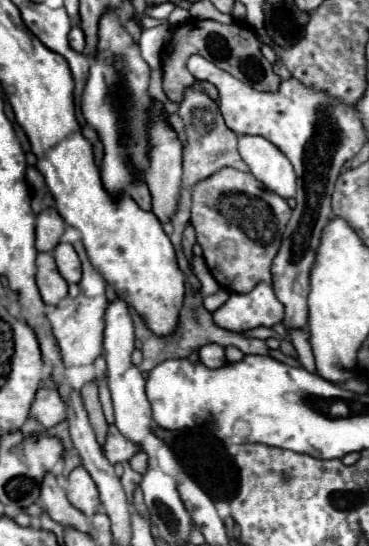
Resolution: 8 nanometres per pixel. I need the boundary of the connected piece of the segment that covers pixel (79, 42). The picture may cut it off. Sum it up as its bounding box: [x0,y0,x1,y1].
[69,25,85,53]

